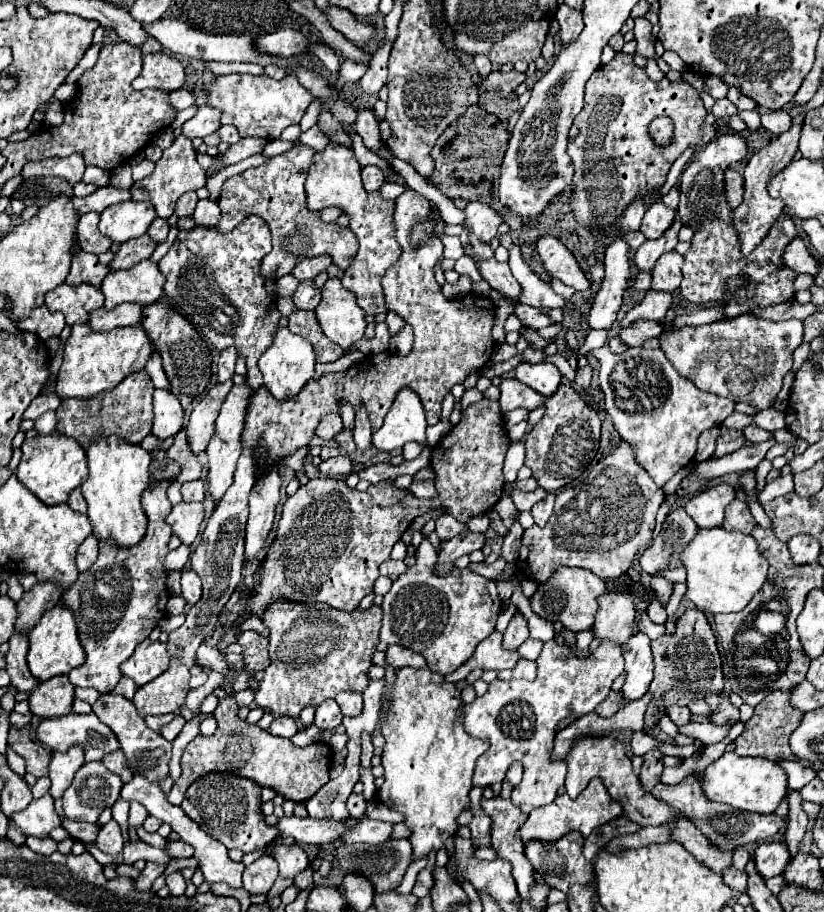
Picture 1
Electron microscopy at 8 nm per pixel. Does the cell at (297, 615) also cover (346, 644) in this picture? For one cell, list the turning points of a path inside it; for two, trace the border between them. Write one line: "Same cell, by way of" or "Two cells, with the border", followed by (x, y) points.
Same cell, by way of (323, 628)

